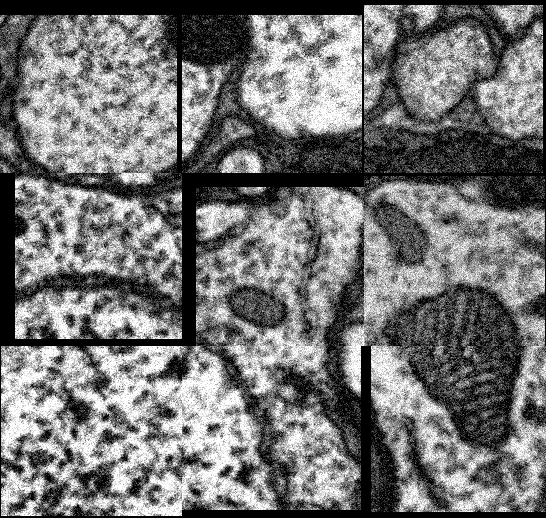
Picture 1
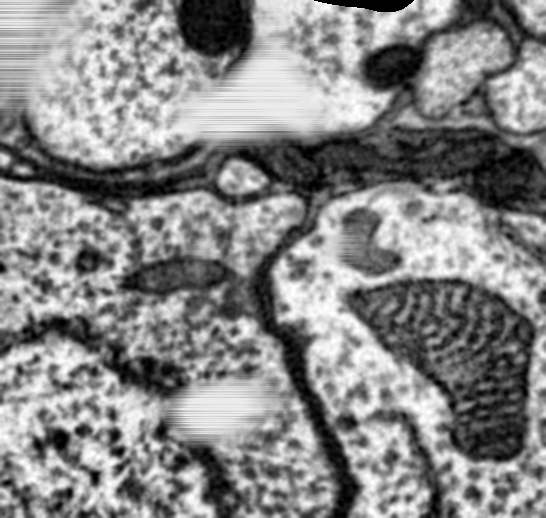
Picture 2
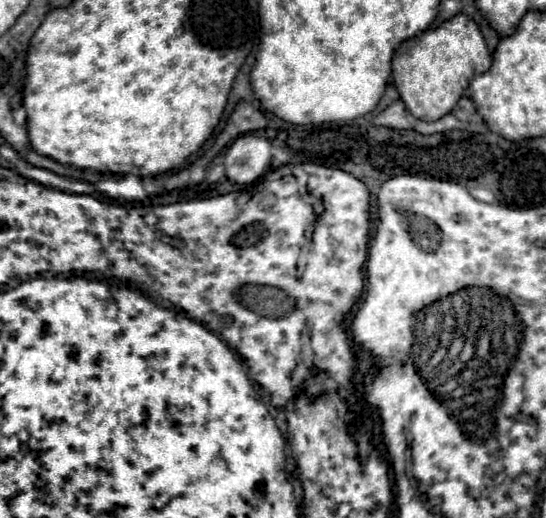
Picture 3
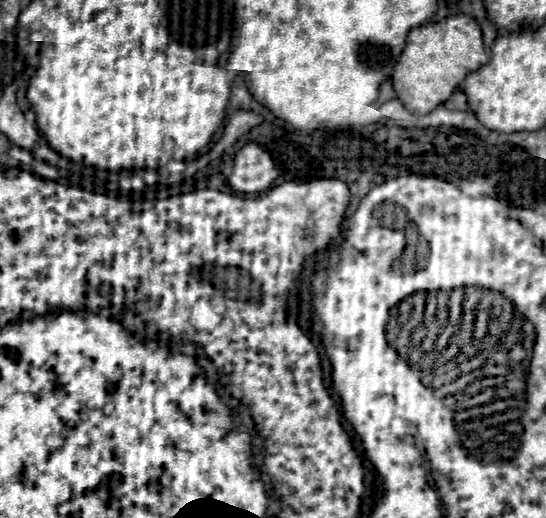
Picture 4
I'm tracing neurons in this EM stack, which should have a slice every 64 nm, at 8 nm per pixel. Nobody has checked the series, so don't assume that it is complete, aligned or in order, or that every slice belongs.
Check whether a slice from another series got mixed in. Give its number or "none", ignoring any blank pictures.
none

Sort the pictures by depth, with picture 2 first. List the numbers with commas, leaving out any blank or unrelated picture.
2, 4, 1, 3

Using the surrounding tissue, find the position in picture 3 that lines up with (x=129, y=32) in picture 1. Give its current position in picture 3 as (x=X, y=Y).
(x=146, y=21)

